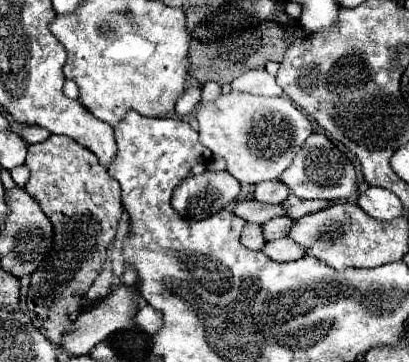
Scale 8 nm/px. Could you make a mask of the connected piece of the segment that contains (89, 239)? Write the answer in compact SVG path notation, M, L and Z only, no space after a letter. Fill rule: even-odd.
M51 134L45 142L29 146L25 166L29 168L29 180L25 184L25 190L39 202L45 216L53 224L53 246L49 252L53 256L47 256L43 266L31 274L27 308L29 308L29 312L33 312L35 316L39 316L43 320L45 336L55 346L61 346L63 334L69 332L69 328L73 328L77 316L83 310L83 298L85 298L87 290L91 288L97 274L103 270L103 264L107 258L107 246L115 238L117 224L123 214L121 188L119 188L117 180L113 180L109 176L107 168L99 164L95 154L69 136Z

